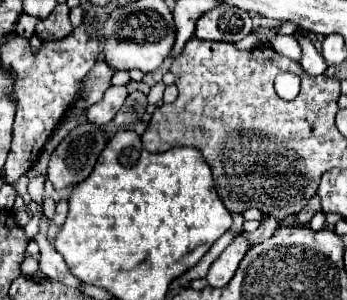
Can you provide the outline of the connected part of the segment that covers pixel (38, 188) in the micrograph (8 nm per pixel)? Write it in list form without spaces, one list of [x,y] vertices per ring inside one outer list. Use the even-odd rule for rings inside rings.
[[[39,175],[30,181],[28,186],[28,192],[31,199],[40,205],[42,205],[44,201],[44,183],[45,178],[42,175]]]

